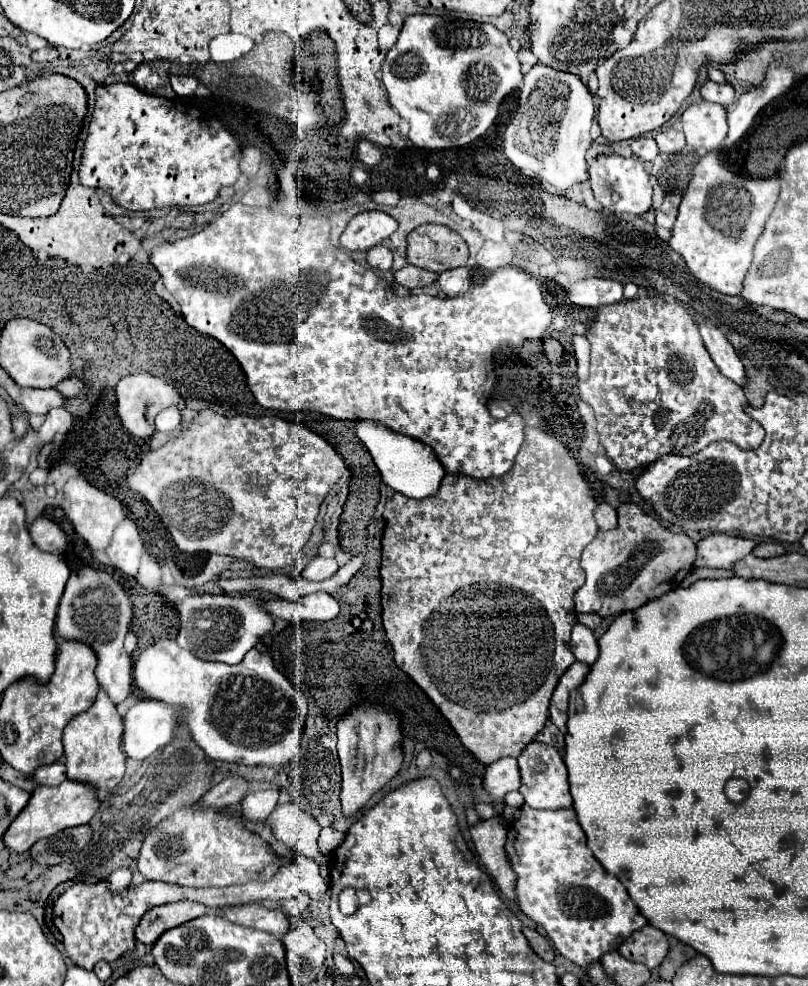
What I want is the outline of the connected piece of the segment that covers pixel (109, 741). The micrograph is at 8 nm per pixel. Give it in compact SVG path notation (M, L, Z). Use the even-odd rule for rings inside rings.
M99 689L99 695L91 705L91 709L69 721L63 733L67 777L71 781L95 787L99 803L105 803L111 797L113 789L123 781L125 775L125 755L121 753L121 735L123 735L121 715L103 689Z

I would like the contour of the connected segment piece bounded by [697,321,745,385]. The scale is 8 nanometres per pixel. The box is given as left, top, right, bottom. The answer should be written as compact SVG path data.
M699 321L699 331L705 343L705 349L709 351L713 363L719 367L719 371L735 381L737 385L745 383L745 369L733 349L733 345L727 341L727 337L709 321Z

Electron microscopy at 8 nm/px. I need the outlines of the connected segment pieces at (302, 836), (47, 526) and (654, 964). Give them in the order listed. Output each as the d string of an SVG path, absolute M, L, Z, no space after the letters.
M287 801L275 807L275 811L267 817L265 823L271 827L273 835L281 843L295 849L301 857L317 861L319 867L327 865L329 857L323 855L317 847L317 837L319 837L321 827L299 805L295 805L293 801Z
M39 517L29 525L29 535L33 543L47 553L63 553L67 549L67 537L59 525L47 517Z
M645 925L643 929L631 933L631 937L625 939L623 945L619 947L619 953L623 957L643 963L649 969L657 969L665 959L667 951L669 951L669 937L653 925Z

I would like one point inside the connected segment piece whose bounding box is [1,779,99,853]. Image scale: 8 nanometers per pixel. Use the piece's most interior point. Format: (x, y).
(51, 809)

